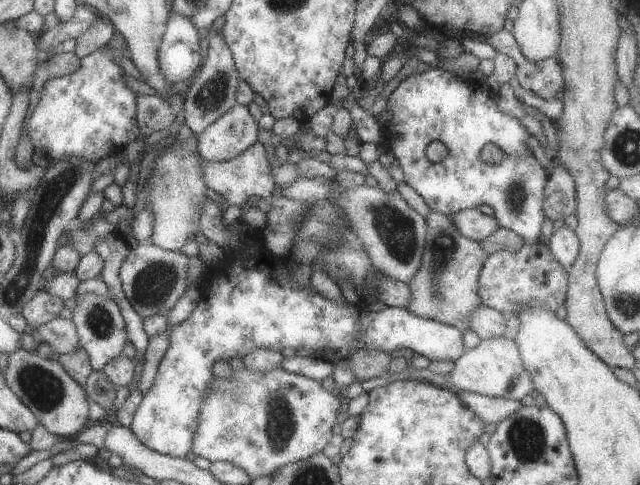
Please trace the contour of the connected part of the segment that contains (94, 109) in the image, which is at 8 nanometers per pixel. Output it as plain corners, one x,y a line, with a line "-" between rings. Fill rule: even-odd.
115,32
108,44
106,44
101,49
95,50
95,52
89,54
88,56
80,59
79,68
77,68
75,72
72,72
67,76
51,77
45,81
43,89
41,90
41,94
39,94
39,101
37,102
37,106
35,106
35,110
33,114
31,114
31,118
29,118
29,121
27,124
25,124
25,132
27,132
27,136
29,136
29,140
31,140
31,144
33,144
35,149
47,150
50,162
60,161
61,159
69,160
71,157
75,157
76,159
81,159
86,163
91,161
97,164
99,160
116,154
119,152
119,150
123,150
127,144
133,140
136,140
136,136
139,134
136,121
136,100
139,95
131,91
127,87
127,84
125,84
125,72
123,67
120,65
120,60
123,57
125,57
127,61
130,61
130,52
126,42
124,41
124,38
121,36
121,34

